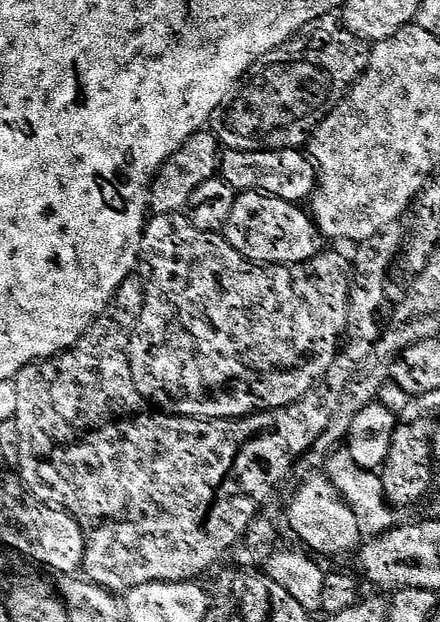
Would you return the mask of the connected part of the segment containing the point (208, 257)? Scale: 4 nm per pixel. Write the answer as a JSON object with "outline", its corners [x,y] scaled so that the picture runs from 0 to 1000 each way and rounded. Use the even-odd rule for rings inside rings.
{"outline":[[[398,341],[395,344],[377,344],[375,347],[345,347],[336,359],[327,363],[327,397],[323,400],[325,429],[336,429],[332,436],[332,492],[327,503],[318,513],[318,526],[309,531],[309,539],[300,543],[300,558],[291,561],[291,574],[295,576],[295,595],[305,608],[305,621],[314,621],[314,633],[323,633],[327,641],[343,646],[357,658],[370,659],[393,669],[441,669],[459,675],[552,675],[559,669],[580,669],[586,662],[616,662],[623,656],[648,656],[661,650],[673,650],[680,643],[689,643],[695,632],[711,629],[734,611],[741,600],[750,595],[750,588],[759,580],[777,558],[777,548],[784,545],[791,532],[791,481],[800,471],[800,447],[805,442],[802,426],[773,405],[730,404],[725,412],[709,418],[698,418],[691,424],[666,424],[661,429],[643,424],[582,424],[573,418],[564,418],[550,408],[541,408],[541,402],[532,402],[532,395],[523,395],[523,389],[509,378],[495,373],[470,373],[468,370],[450,370],[434,357],[427,355],[425,346]]]}

